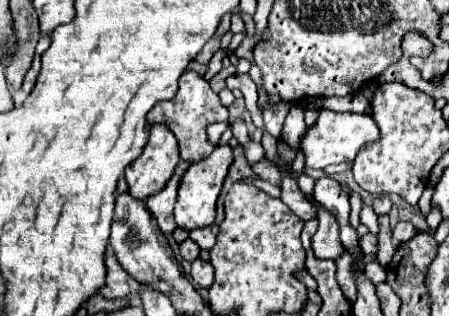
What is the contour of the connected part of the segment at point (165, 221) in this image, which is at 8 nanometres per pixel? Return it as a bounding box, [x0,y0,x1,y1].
[146,161,190,235]

